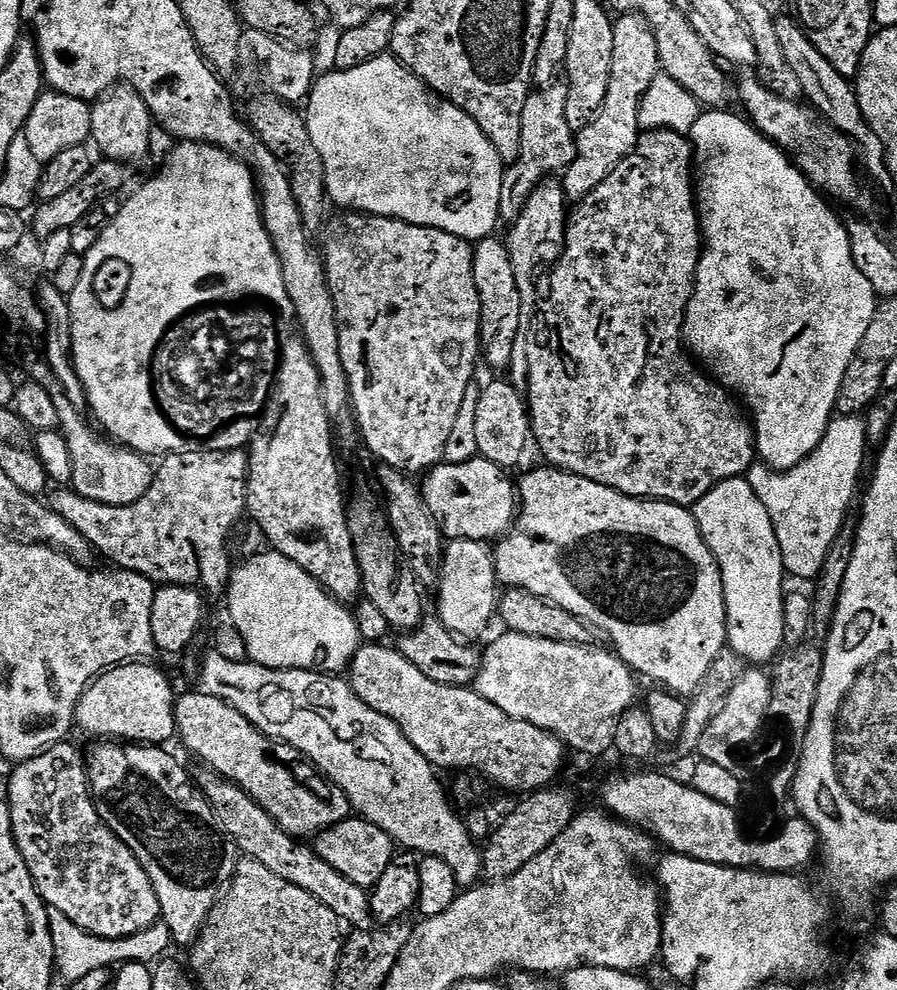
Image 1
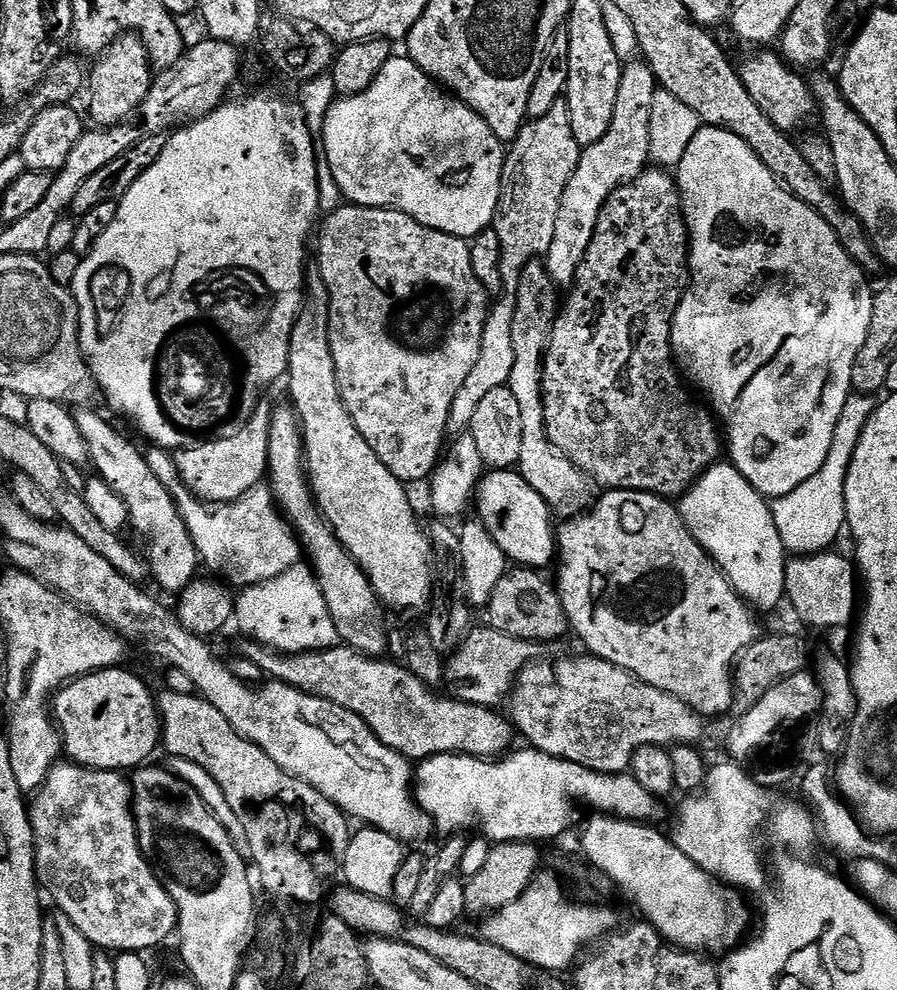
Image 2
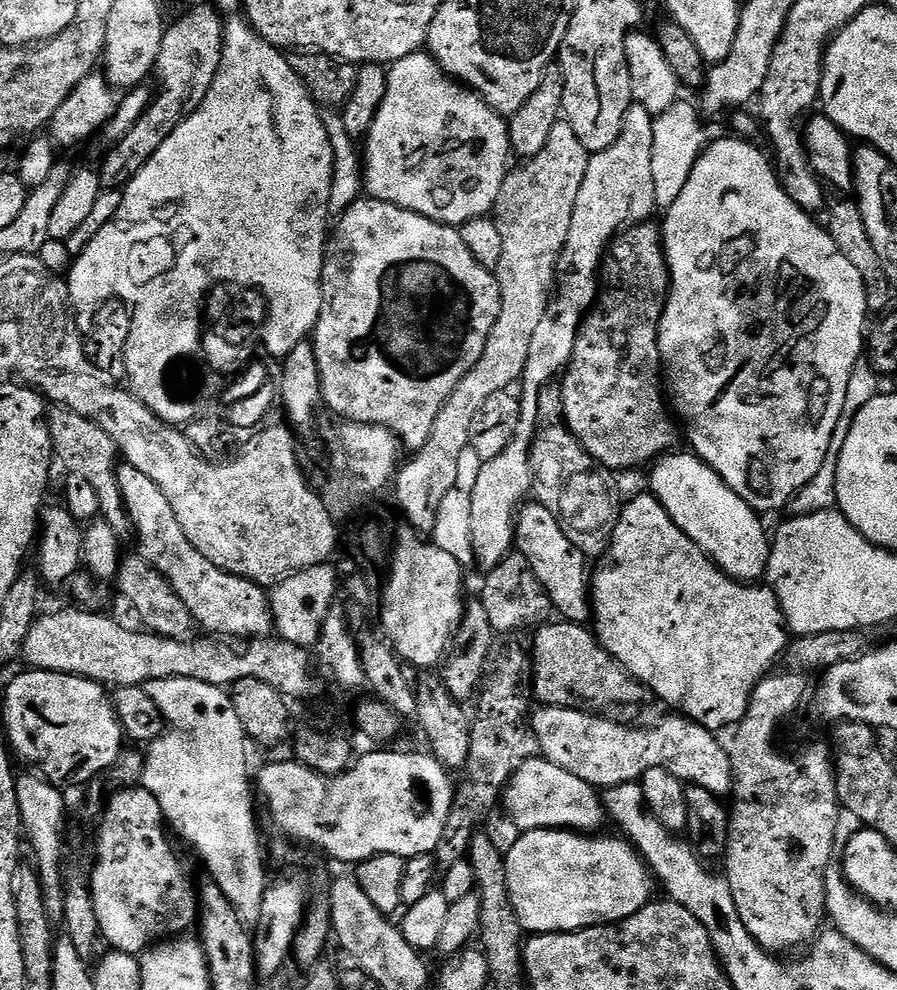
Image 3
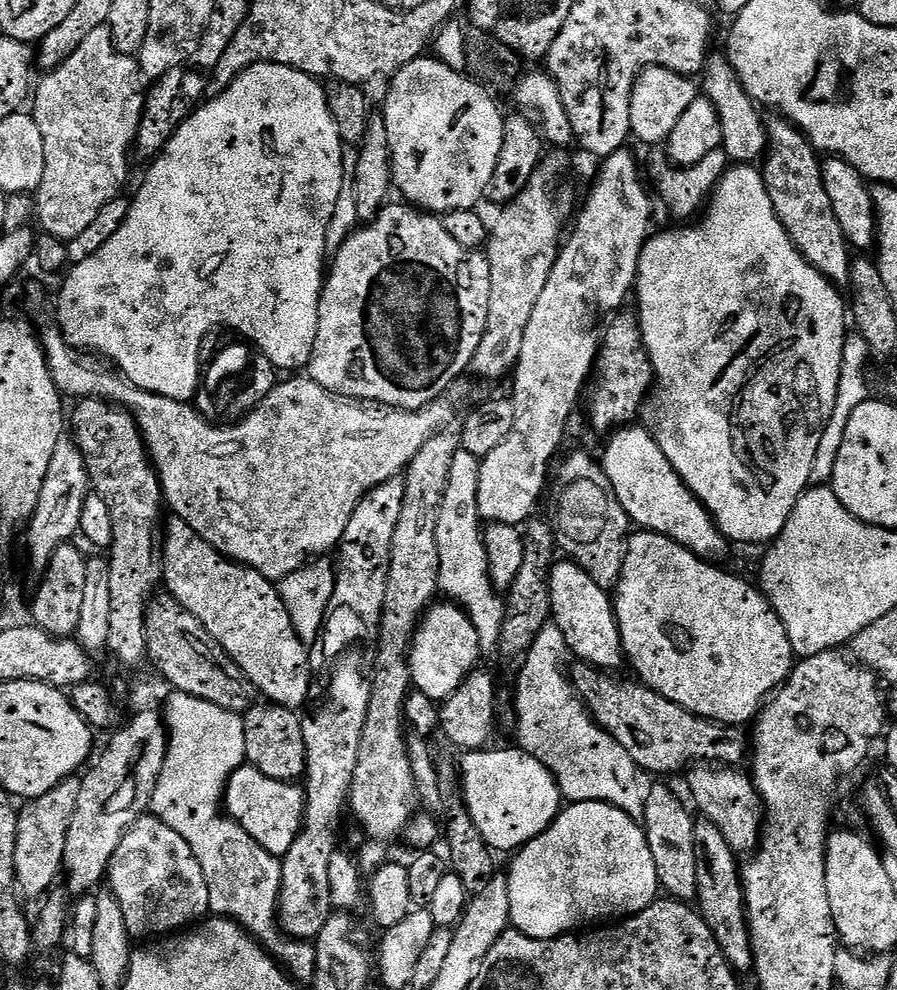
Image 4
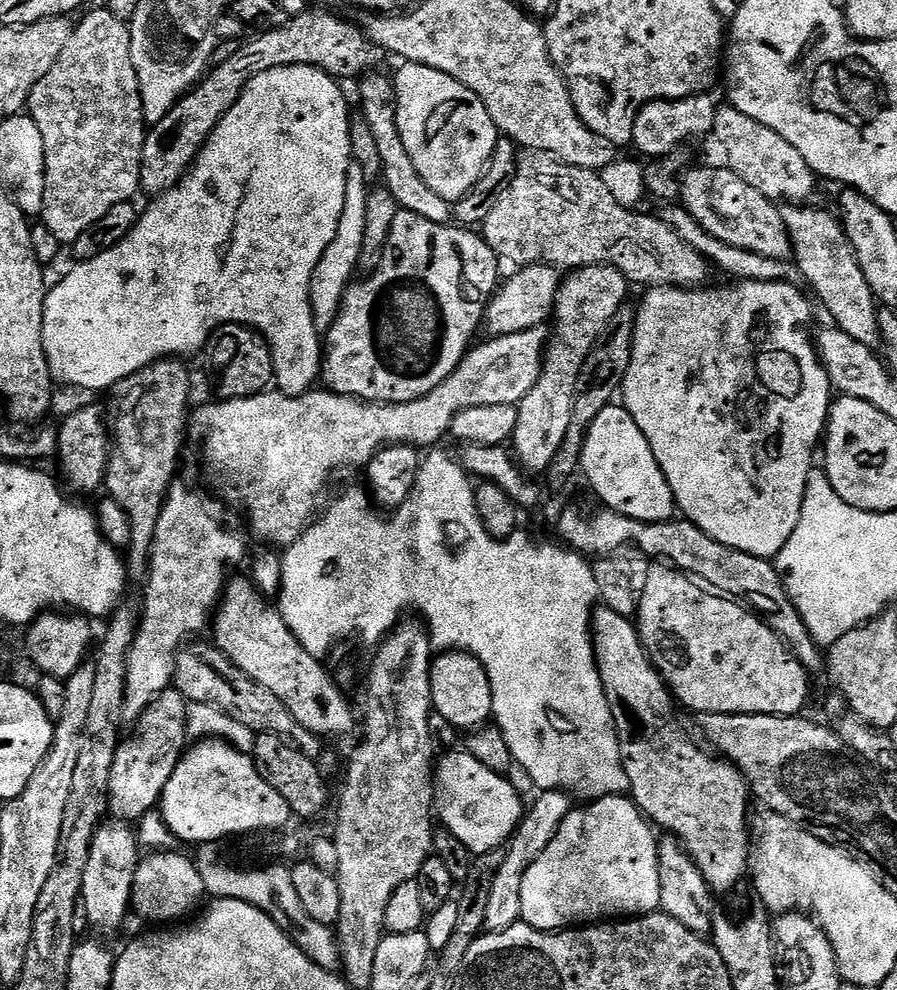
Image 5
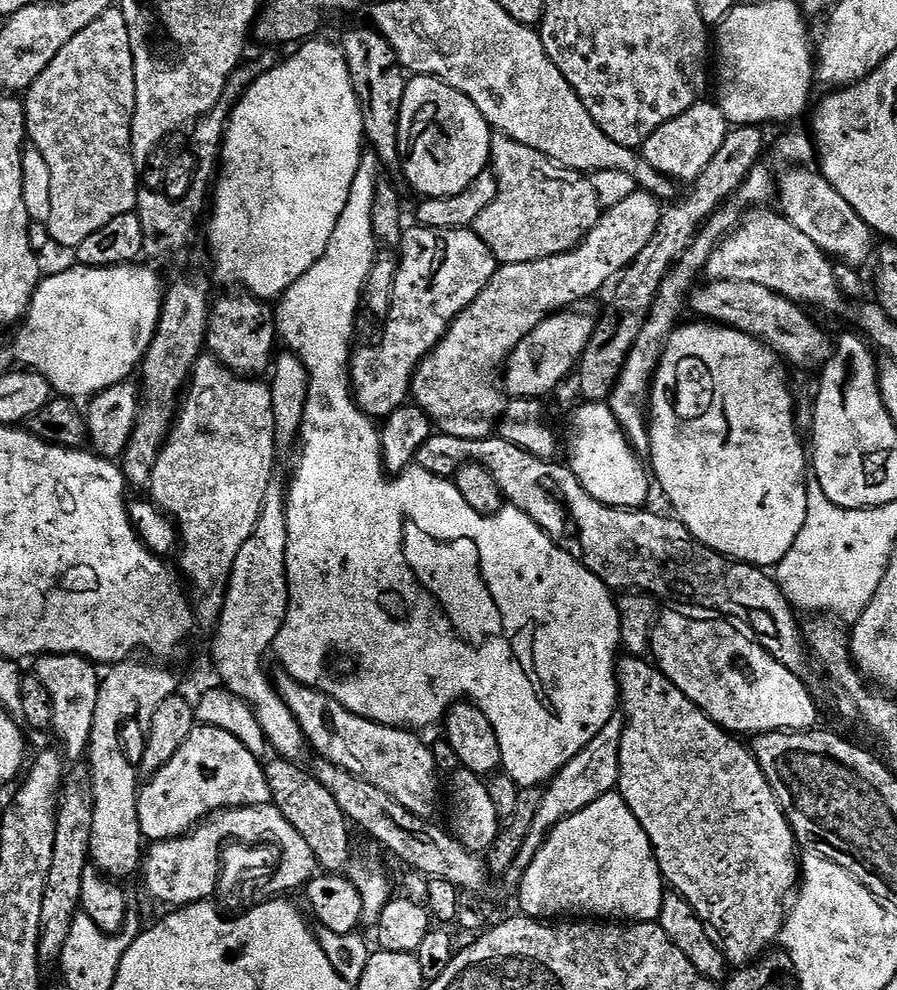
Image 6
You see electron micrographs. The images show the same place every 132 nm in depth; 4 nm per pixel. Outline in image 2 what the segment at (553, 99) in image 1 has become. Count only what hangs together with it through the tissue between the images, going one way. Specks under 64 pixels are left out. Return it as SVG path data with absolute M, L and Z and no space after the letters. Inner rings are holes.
M567 99L554 102L546 114L537 120L529 119L522 130L511 141L504 157L504 169L500 179L500 201L496 207L496 216L492 219L492 227L498 234L498 242L502 242L500 269L504 279L503 291L509 296L501 295L500 301L491 305L488 317L482 330L482 346L478 350L478 362L474 362L474 370L470 370L470 378L462 382L458 394L454 394L454 406L450 406L448 430L452 434L464 434L471 429L474 410L478 410L482 398L490 394L490 390L498 390L507 385L510 370L514 368L514 312L516 310L515 294L520 291L520 279L525 266L531 260L543 257L550 250L550 242L554 242L554 225L558 222L558 208L562 206L562 196L566 194L566 186L574 174L580 161L582 146L574 138L574 130L570 130L570 110Z

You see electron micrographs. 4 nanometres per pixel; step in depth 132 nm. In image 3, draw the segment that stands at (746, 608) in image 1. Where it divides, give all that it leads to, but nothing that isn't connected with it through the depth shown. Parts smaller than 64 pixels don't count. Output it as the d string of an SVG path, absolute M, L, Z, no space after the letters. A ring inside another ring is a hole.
M691 451L665 454L651 465L651 495L663 506L666 514L712 561L733 580L760 582L765 579L772 553L770 536L764 533L761 513L756 512L711 466Z

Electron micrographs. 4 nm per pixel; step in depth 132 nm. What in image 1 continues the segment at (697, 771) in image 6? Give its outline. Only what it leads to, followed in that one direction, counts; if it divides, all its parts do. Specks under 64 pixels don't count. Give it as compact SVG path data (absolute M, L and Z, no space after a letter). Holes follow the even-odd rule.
M477 458L461 464L441 462L423 477L424 501L448 540L496 542L511 529L518 515L518 488L513 481L512 484L508 481L508 476L509 473L494 462Z

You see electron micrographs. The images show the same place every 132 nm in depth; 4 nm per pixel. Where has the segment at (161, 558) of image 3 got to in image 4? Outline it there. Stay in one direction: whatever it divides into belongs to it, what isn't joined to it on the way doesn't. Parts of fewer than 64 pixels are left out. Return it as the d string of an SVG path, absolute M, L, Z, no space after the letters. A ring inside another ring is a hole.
M169 515L162 528L162 584L167 595L174 597L182 607L190 610L190 614L194 614L194 618L198 618L198 622L202 622L202 626L206 626L210 638L230 654L265 701L293 710L303 709L309 703L312 683L312 671L308 665L310 648L294 630L286 602L282 602L280 589L273 581L258 574L258 570L229 560L210 546L210 542L194 534L182 518Z

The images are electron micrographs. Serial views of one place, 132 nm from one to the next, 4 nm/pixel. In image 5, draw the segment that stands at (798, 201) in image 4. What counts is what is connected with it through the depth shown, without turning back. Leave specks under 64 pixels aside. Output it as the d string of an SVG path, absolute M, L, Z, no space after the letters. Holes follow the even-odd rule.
M792 202L780 208L782 222L786 222L788 237L792 243L792 256L797 273L812 287L811 295L828 311L828 316L835 327L842 329L850 338L862 342L862 346L875 349L880 342L878 330L877 305L870 286L862 275L862 266L854 258L854 246L846 238L839 219L828 212L819 212L812 206L801 206Z

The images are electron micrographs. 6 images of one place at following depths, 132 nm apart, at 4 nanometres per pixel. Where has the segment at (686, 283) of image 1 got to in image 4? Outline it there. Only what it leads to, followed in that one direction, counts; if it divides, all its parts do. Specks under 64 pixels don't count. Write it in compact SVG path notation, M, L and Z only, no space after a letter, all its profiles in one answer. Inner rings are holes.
M617 311L611 317L612 325L602 332L602 343L594 365L598 375L595 377L596 393L592 396L590 424L605 434L631 425L635 421L632 419L641 415L648 393L654 387L652 360L648 357L642 338L640 317L635 311L628 311Z

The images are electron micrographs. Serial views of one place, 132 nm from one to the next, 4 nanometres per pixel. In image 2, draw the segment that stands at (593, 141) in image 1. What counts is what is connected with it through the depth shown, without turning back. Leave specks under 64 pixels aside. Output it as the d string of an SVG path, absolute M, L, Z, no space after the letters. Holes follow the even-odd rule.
M628 62L623 65L618 82L618 102L614 102L610 128L602 138L598 138L598 142L581 151L578 166L566 186L566 194L562 196L562 206L558 208L554 242L550 242L550 250L546 253L548 273L558 286L570 286L576 281L576 271L594 238L598 218L610 194L645 171L650 160L650 110L654 107L657 91L656 75L648 69L647 63Z

